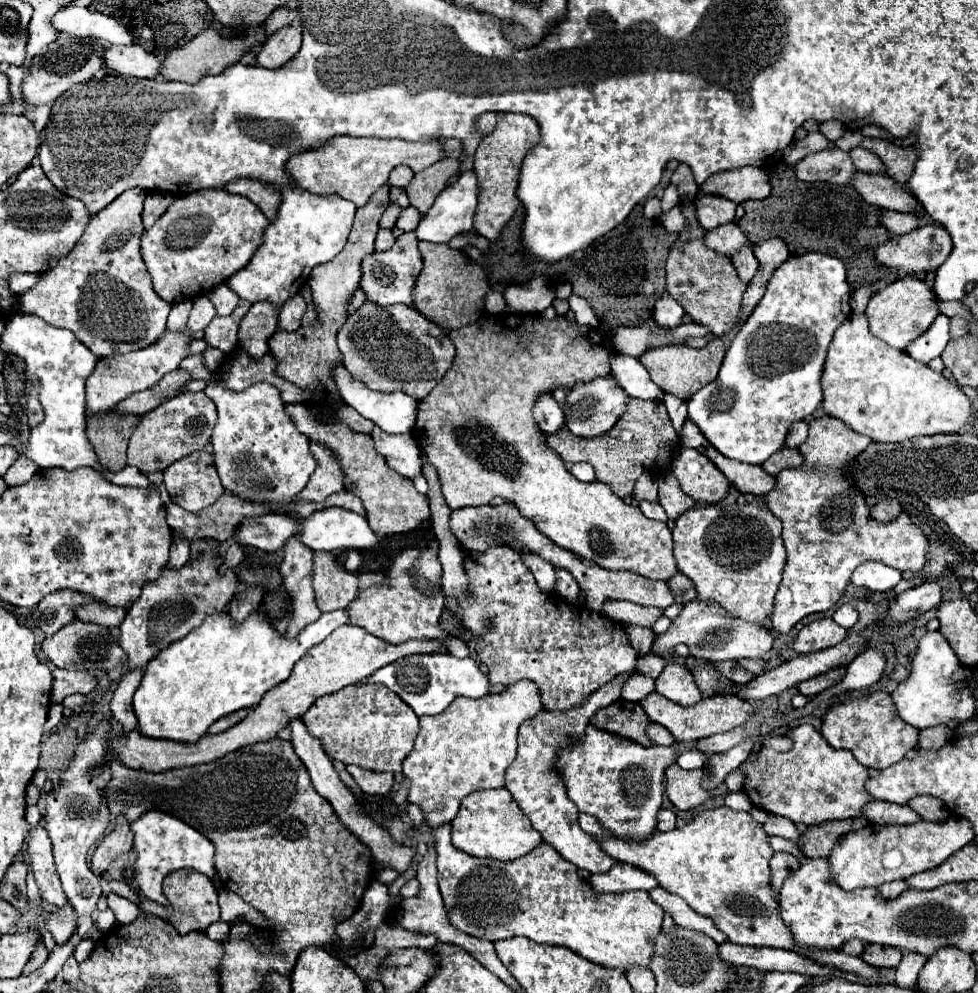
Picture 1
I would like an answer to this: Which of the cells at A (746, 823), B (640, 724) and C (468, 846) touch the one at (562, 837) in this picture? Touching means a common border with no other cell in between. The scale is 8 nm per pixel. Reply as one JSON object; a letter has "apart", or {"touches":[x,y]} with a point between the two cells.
{"A":{"touches":[605,851]},"B":{"touches":[602,708]},"C":{"touches":[524,813]}}

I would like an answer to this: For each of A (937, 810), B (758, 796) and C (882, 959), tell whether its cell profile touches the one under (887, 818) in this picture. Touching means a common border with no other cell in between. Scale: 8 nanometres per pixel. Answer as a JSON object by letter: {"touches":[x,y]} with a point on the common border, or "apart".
{"A":{"touches":[914,810]},"B":{"touches":[864,806]},"C":"apart"}

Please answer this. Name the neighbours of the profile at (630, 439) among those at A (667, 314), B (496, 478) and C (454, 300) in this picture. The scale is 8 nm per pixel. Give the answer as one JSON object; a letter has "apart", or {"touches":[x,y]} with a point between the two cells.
{"A":"apart","B":{"touches":[609,487]},"C":"apart"}

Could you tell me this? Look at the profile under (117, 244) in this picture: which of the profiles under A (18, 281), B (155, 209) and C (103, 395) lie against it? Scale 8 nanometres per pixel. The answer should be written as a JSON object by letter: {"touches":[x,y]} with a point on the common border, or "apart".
{"A":{"touches":[33,285]},"B":{"touches":[141,211]},"C":{"touches":[135,349]}}

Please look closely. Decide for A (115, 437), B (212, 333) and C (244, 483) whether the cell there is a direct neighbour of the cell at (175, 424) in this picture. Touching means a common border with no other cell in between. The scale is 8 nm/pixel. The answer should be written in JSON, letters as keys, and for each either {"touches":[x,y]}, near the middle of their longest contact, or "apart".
{"A":{"touches":[129,439]},"B":"apart","C":{"touches":[215,419]}}

